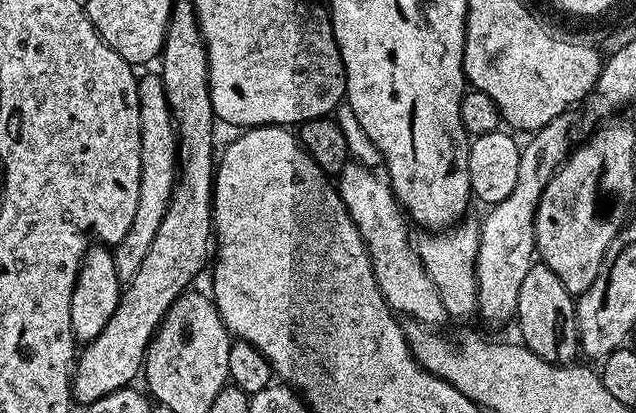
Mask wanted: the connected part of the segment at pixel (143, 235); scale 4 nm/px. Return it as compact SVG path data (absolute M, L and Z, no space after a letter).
M141 76L138 81L138 103L140 104L140 190L138 191L137 210L134 211L134 221L130 223L130 231L114 246L116 270L121 283L127 283L138 271L138 263L146 259L146 251L154 239L154 231L158 231L158 223L162 223L162 215L172 197L172 186L176 183L178 172L178 154L176 152L176 126L172 124L172 112L168 109L164 85L159 76Z

